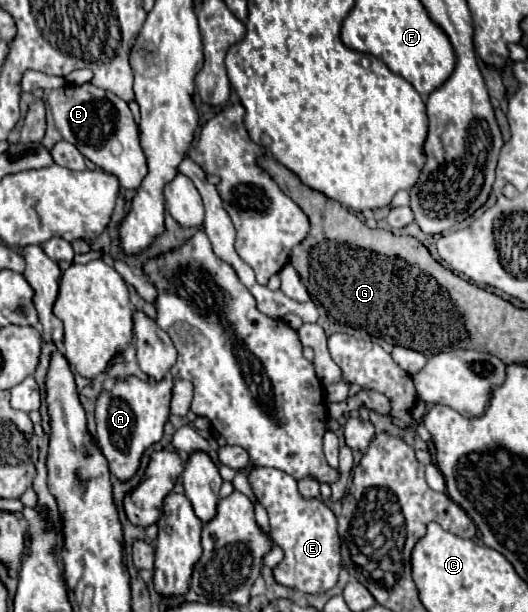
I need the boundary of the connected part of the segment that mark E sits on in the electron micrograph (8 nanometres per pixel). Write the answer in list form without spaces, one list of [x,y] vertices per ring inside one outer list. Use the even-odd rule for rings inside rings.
[[[253,468],[248,475],[252,491],[268,511],[274,543],[286,553],[282,563],[274,569],[274,579],[286,587],[312,595],[332,589],[338,583],[340,573],[340,539],[336,531],[336,515],[320,499],[304,499],[298,493],[294,477],[274,468]]]

